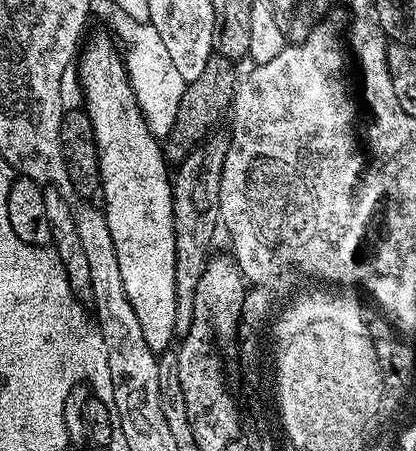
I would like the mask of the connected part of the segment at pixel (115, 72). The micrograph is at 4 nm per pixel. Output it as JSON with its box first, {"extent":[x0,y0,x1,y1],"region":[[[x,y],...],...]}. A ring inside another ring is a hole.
{"extent":[79,36,178,354],"region":[[[108,36],[94,37],[79,53],[80,88],[85,100],[82,107],[94,130],[100,163],[100,192],[105,204],[102,211],[110,226],[110,238],[114,238],[114,250],[118,250],[122,286],[126,286],[126,298],[130,298],[130,306],[134,306],[134,314],[142,325],[146,346],[154,353],[163,354],[173,347],[178,336],[174,326],[173,177],[170,168],[168,172],[170,164],[161,141],[142,118],[121,53],[113,37]]]}

